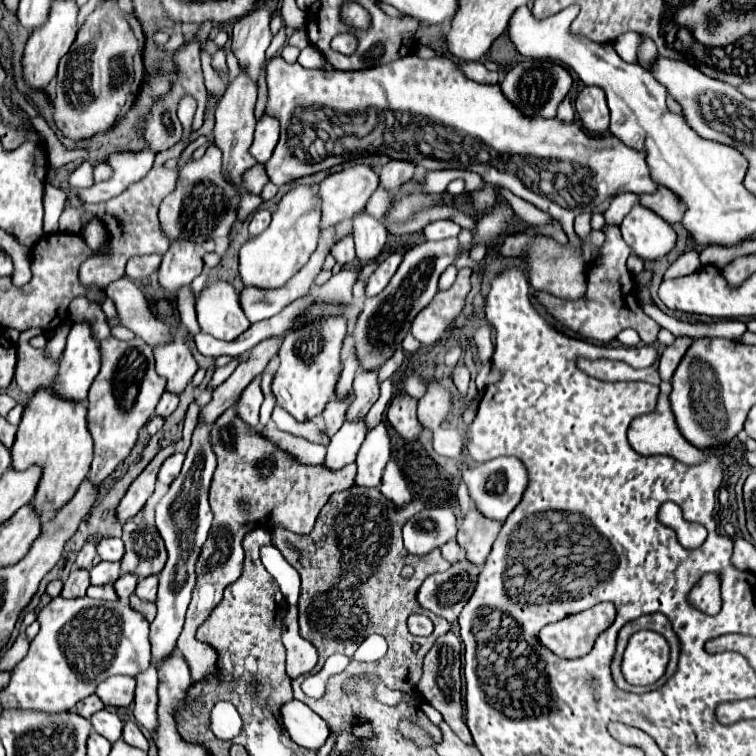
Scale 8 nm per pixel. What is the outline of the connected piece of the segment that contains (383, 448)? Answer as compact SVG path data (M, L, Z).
M381 422L379 426L375 426L367 434L367 438L365 438L365 442L357 454L355 486L377 488L381 484L383 468L389 462L389 456L391 456L389 434L387 434L385 422Z

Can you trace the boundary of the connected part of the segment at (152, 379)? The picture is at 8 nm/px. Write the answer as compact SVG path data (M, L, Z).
M77 298L69 306L69 314L73 322L91 324L93 336L99 342L101 350L101 370L89 388L87 398L87 428L93 436L93 464L89 470L89 478L99 484L103 482L119 462L123 462L131 448L137 442L139 430L151 420L155 412L155 402L159 402L163 390L163 378L155 372L153 350L141 338L133 338L129 342L121 342L109 334L109 324L99 304L91 304L85 298Z

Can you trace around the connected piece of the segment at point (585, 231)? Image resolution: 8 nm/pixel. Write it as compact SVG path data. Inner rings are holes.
M579 214L574 220L574 231L577 236L581 236L581 238L585 238L585 236L589 236L589 232L591 232L591 224L589 224L589 218L591 218L591 214Z

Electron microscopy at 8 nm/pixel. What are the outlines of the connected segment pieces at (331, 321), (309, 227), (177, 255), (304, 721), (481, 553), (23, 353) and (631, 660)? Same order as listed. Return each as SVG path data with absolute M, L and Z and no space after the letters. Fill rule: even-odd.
M341 316L327 318L325 322L313 322L299 330L291 330L283 338L279 350L279 370L273 378L273 396L277 402L297 420L313 420L323 412L327 402L335 398L335 382L339 378L339 354L347 334L347 320Z
M295 186L289 190L269 224L269 228L247 240L239 252L239 274L243 284L255 288L281 288L291 280L311 258L319 242L319 196L309 186Z
M179 240L171 242L167 254L163 256L157 280L165 296L175 298L183 286L191 284L191 280L201 274L201 270L203 260L197 254L197 246L193 242Z
M289 700L279 708L279 712L285 730L299 746L309 750L319 750L325 744L329 728L325 720L319 718L309 706L305 706L299 700Z
M475 508L469 510L457 532L457 542L467 552L469 562L473 562L475 566L483 566L501 526L501 522L483 518L483 514L479 514Z
M27 330L21 332L21 338L17 342L17 370L15 370L15 382L29 398L35 390L41 390L51 384L53 376L57 374L57 364L49 362L43 356L43 350L35 350L29 346L29 334Z
M637 632L623 654L623 674L629 684L655 684L669 664L669 644L657 632Z

